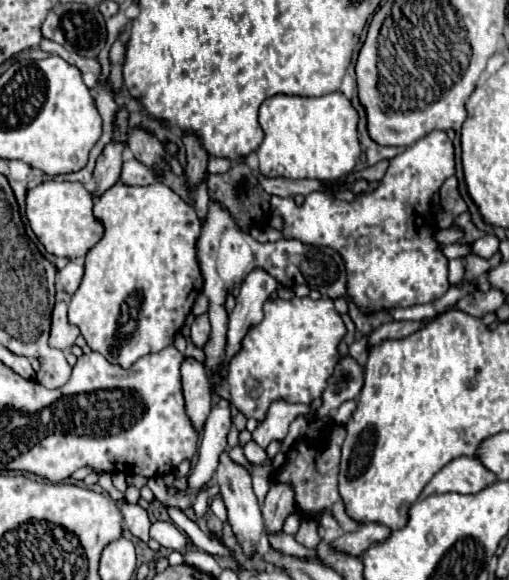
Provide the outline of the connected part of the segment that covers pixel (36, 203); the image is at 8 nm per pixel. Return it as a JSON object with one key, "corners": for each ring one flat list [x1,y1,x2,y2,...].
{"corners":[[42,182,40,186,28,190,26,204,26,218,50,254,66,258,86,256,86,252,98,244,104,234,102,222,92,214,94,198,80,182]]}

